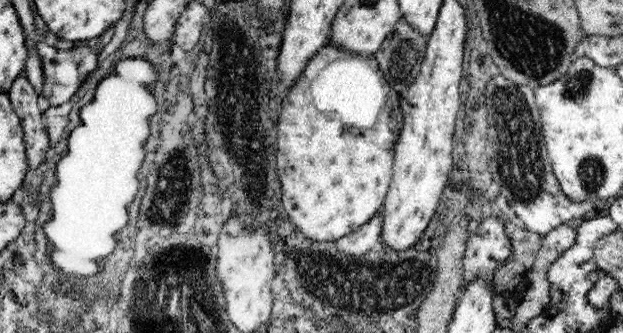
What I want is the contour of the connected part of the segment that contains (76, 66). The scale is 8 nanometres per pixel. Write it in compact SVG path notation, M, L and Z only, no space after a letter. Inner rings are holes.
M36 41L33 49L42 63L42 96L48 99L52 107L70 101L98 63L98 53L94 55L88 47L80 47L78 53L78 49L61 50Z

